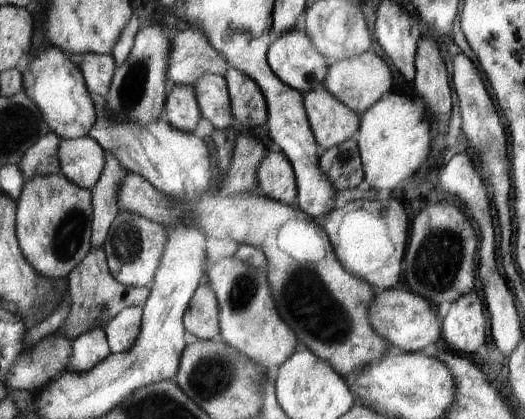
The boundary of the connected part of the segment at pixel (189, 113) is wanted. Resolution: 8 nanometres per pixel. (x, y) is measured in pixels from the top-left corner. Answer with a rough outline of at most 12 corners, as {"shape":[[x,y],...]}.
{"shape":[[192,85],[169,92],[164,120],[193,133],[203,116]]}

